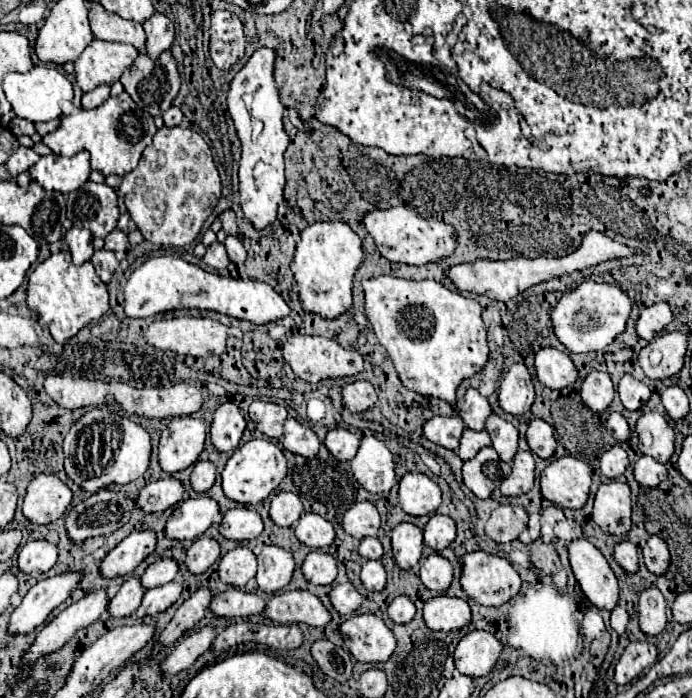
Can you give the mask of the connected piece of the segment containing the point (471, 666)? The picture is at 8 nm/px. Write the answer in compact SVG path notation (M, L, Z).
M473 630L465 634L455 648L455 668L471 678L479 678L491 672L499 660L503 644L485 630Z

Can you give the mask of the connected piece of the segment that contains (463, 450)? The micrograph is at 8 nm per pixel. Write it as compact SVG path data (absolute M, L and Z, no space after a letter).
M465 430L463 432L463 438L461 438L461 446L457 450L459 458L461 460L471 460L481 448L489 446L491 444L491 438L489 438L489 432L487 430L481 430L481 432L475 432L475 430Z

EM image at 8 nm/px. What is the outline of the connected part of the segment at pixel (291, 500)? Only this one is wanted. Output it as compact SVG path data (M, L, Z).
M279 492L271 500L269 516L281 528L293 526L301 518L301 514L303 514L303 504L297 498L297 494L293 494L293 492Z

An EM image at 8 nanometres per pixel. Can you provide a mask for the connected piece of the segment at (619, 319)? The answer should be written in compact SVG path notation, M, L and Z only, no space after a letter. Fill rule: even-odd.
M583 282L575 290L563 294L551 312L551 322L555 336L569 352L593 352L611 344L625 330L629 314L631 300L621 286Z

